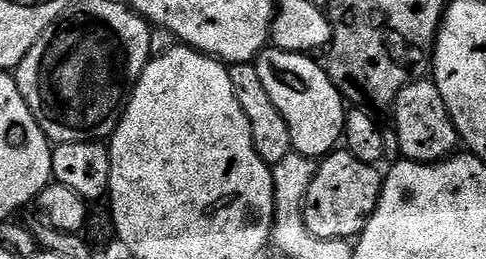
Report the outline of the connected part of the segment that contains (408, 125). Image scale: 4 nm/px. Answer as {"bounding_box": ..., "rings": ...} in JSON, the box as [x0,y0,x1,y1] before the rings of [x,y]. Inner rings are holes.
{"bounding_box":[391,79,457,164],"rings":[[[418,79],[402,89],[395,104],[391,105],[391,112],[391,123],[397,132],[400,155],[403,159],[416,160],[420,164],[434,164],[438,160],[448,159],[457,151],[456,127],[446,110],[446,102],[442,102],[438,86],[431,79]]]}

